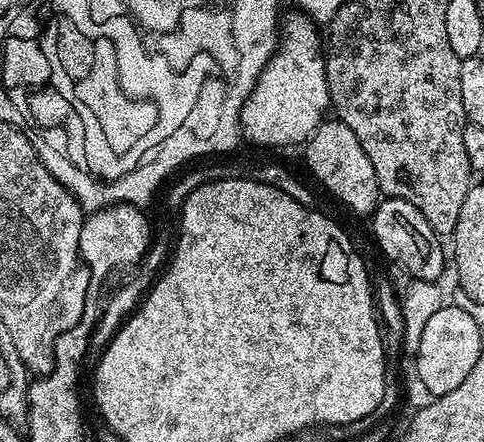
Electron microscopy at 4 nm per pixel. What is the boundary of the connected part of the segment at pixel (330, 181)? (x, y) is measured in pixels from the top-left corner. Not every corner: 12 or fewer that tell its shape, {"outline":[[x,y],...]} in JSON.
{"outline":[[324,120],[307,166],[355,214],[374,215],[377,172],[353,128]]}

